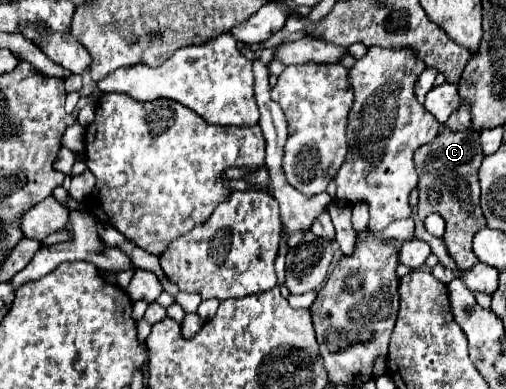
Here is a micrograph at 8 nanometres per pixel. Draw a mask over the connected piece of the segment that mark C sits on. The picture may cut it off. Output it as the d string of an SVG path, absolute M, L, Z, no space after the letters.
M468 128L468 130L442 130L432 142L424 144L414 154L414 164L418 170L418 216L426 218L428 214L436 212L444 218L446 230L444 230L444 244L448 248L448 254L456 262L458 270L466 272L480 260L472 252L472 238L478 230L486 228L486 218L480 210L480 184L478 184L478 170L484 158L482 146L478 142L480 132Z

